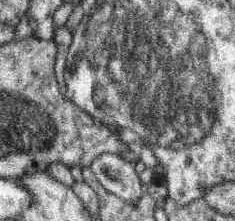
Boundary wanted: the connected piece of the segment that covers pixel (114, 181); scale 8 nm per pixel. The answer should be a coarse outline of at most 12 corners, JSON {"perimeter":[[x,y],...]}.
{"perimeter":[[103,153],[91,170],[106,191],[127,202],[145,192],[134,164]]}

